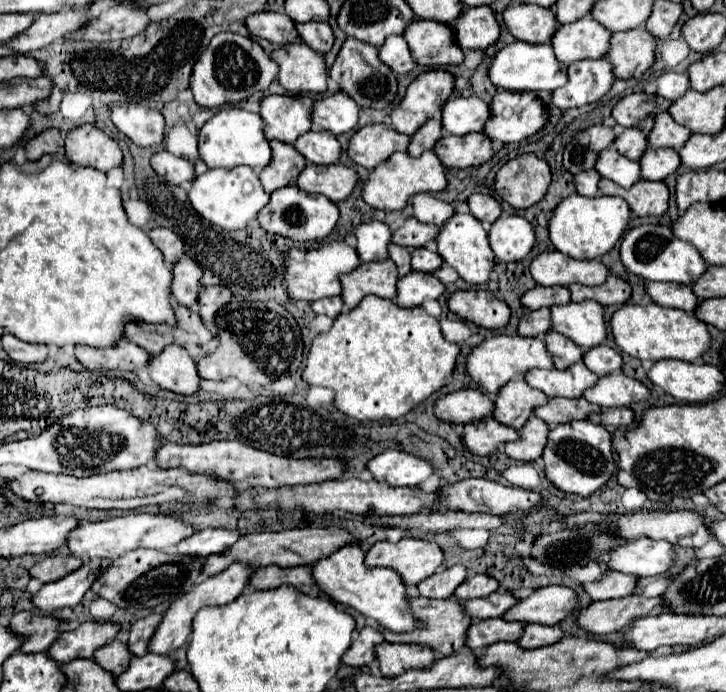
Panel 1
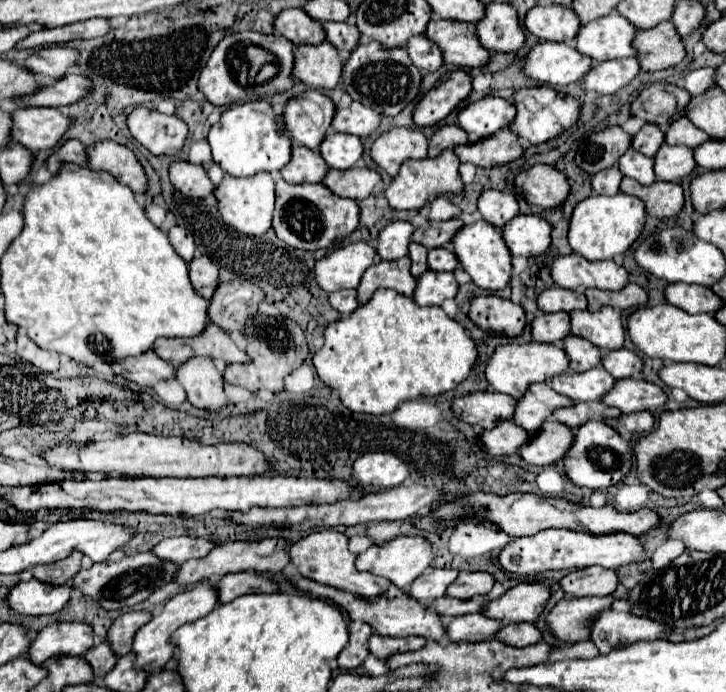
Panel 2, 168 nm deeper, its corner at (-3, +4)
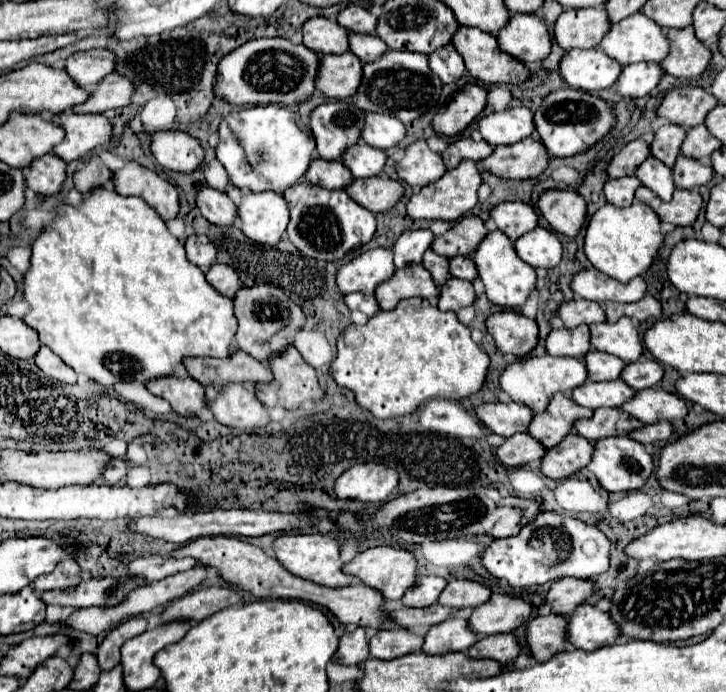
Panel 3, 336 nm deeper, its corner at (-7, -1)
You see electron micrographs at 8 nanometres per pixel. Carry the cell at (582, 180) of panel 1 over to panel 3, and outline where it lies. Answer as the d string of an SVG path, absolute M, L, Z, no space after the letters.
M622 177L622 179L610 179L604 185L604 193L608 203L616 205L616 207L628 207L634 203L634 193L642 183L638 181L638 177Z

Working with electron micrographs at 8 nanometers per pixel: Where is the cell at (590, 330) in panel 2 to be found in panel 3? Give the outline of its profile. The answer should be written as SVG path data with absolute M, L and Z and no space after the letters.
M622 317L616 323L596 323L590 325L592 347L610 355L620 357L624 363L634 363L640 359L644 347L638 329L630 317Z

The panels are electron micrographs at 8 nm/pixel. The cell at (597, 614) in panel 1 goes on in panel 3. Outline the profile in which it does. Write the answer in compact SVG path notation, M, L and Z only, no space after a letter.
M538 615L526 625L526 645L536 661L546 661L566 649L566 617Z

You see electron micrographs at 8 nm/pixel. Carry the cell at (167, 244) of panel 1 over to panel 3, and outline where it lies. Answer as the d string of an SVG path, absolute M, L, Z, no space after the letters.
M192 235L186 239L186 253L188 253L188 259L202 267L202 271L206 273L212 263L216 261L216 247L210 243L210 239L206 235Z

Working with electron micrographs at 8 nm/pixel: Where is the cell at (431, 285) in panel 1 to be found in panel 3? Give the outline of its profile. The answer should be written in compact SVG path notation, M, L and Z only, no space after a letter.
M450 277L446 281L446 285L440 287L438 307L442 311L458 311L466 305L472 305L474 301L476 301L476 293L474 293L474 287L470 281Z

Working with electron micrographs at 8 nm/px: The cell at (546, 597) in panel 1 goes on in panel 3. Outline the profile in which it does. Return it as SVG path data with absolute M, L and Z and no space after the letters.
M492 593L492 597L484 605L472 611L468 625L480 637L510 633L512 629L528 621L530 611L532 611L530 603L522 599L502 593Z

